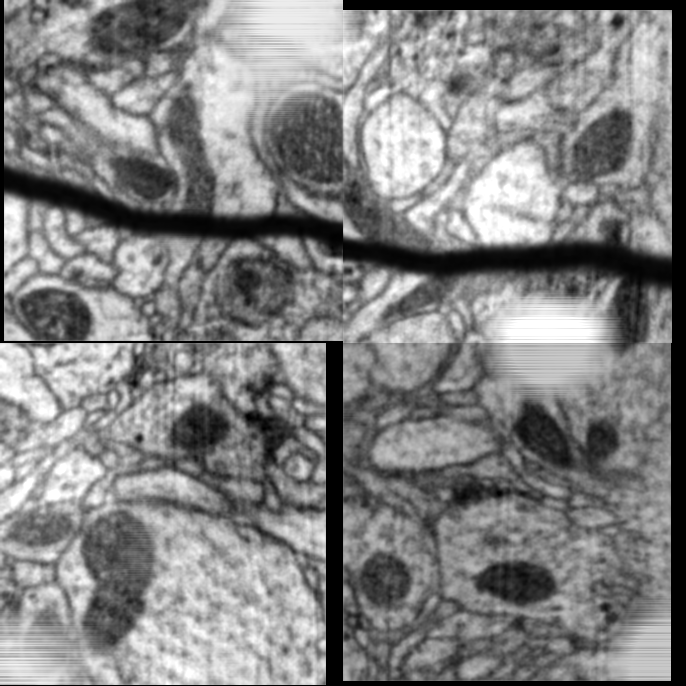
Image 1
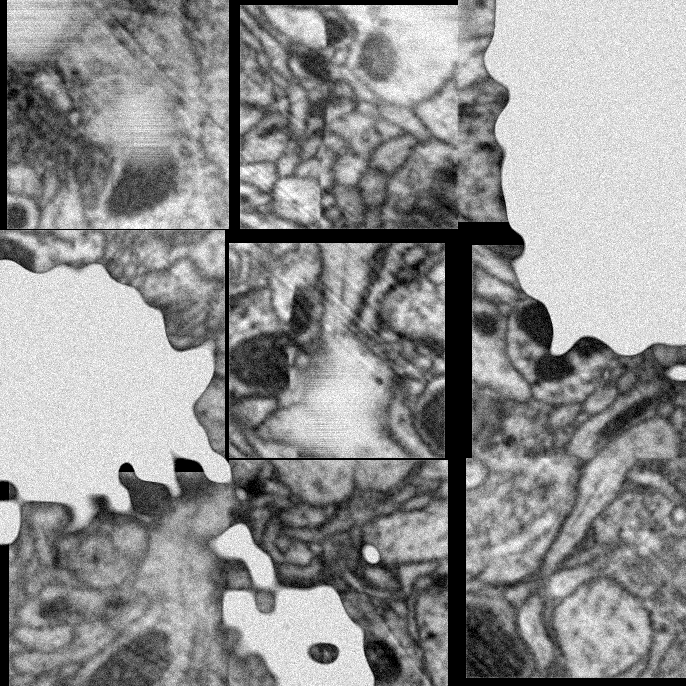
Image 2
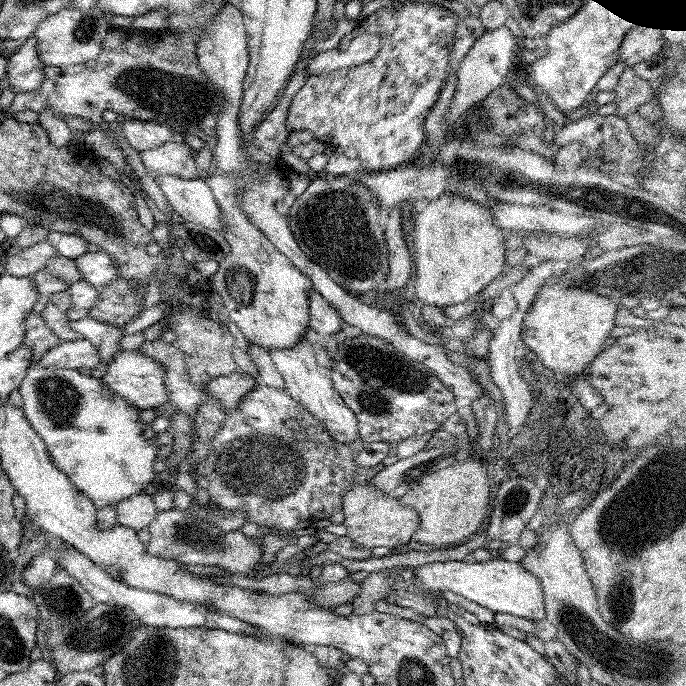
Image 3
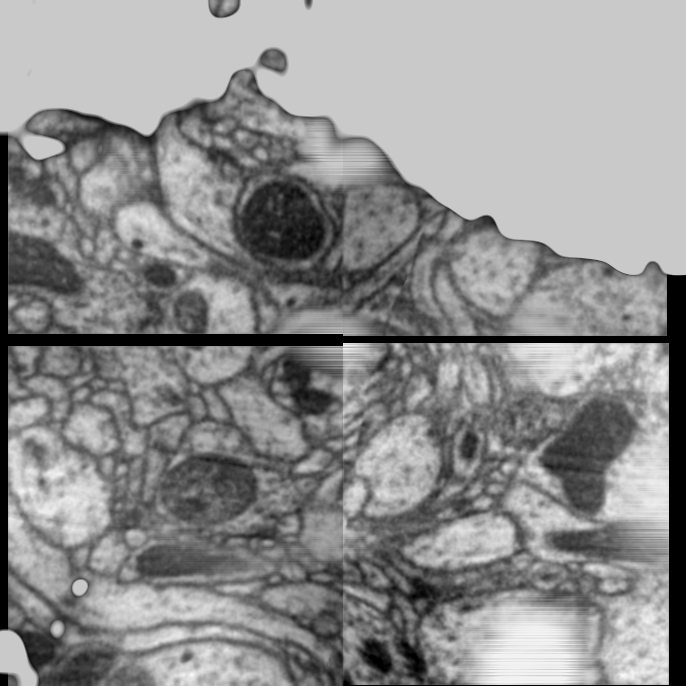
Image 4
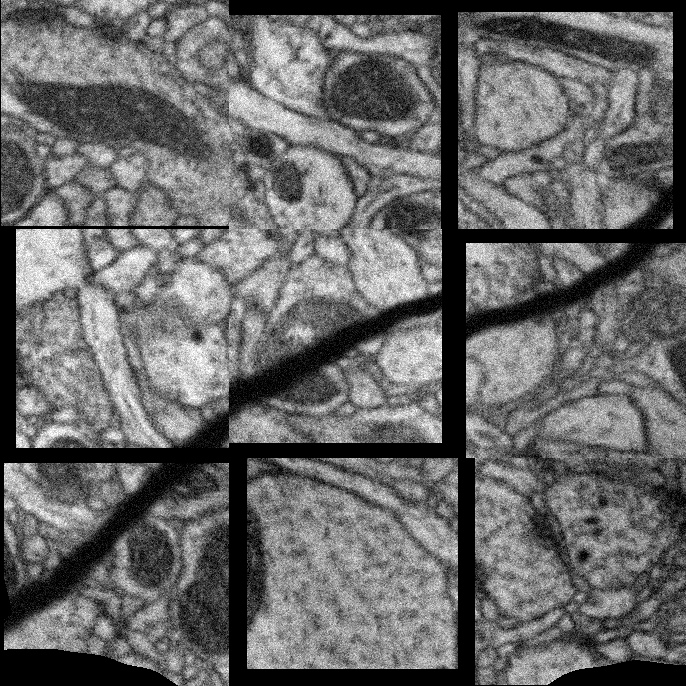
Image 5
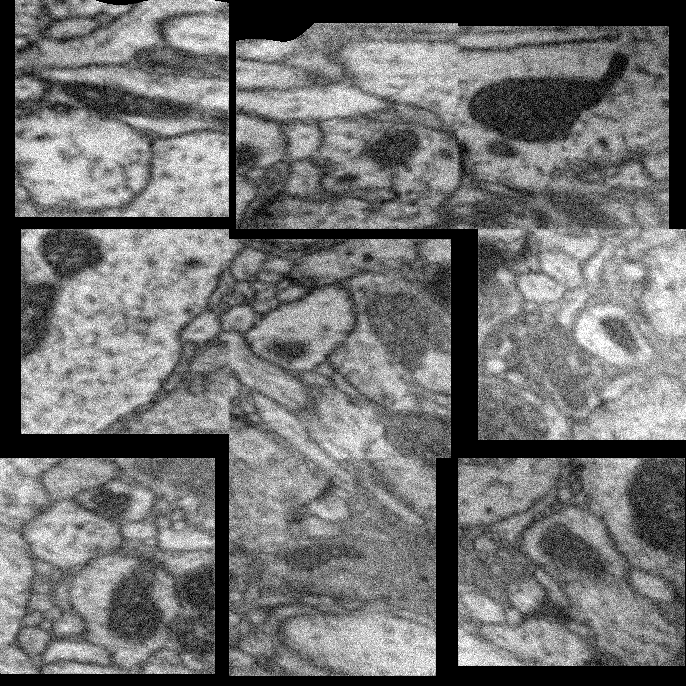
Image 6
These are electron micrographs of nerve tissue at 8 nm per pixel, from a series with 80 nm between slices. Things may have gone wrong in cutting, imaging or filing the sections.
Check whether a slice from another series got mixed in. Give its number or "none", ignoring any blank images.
6

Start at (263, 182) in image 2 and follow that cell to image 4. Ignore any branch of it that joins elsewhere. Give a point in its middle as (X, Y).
(51, 386)

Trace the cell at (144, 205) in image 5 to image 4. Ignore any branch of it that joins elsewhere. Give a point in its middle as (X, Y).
(63, 359)

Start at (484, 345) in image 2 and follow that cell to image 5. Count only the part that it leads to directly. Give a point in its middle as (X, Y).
(387, 270)

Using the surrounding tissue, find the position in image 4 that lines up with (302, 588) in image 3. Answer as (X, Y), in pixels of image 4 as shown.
(270, 590)

